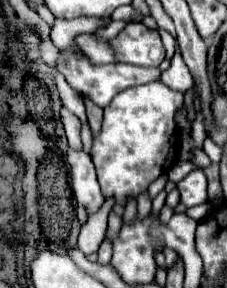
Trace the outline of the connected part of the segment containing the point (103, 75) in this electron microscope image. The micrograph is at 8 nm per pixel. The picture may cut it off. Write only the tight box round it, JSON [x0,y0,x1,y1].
[58,50,160,106]

